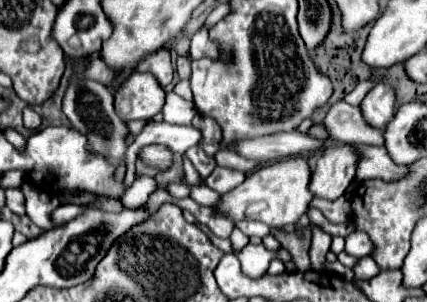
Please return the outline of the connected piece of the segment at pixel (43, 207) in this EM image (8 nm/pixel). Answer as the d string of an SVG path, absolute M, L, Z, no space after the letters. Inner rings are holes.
M24 181L20 189L25 196L26 215L43 231L52 229L54 223L52 223L50 215L60 205L58 197L56 195L48 195L48 193L36 189L28 181Z

